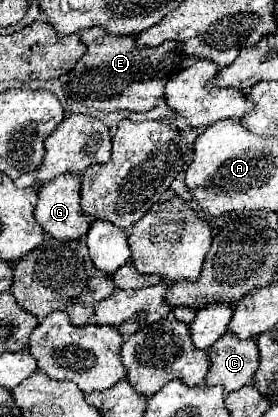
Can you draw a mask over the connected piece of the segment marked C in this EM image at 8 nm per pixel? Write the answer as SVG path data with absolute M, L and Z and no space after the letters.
M228 332L216 340L216 344L208 350L208 356L212 366L206 376L206 384L222 384L226 392L234 392L252 382L256 366L260 366L256 340L240 340L236 338L236 334Z

